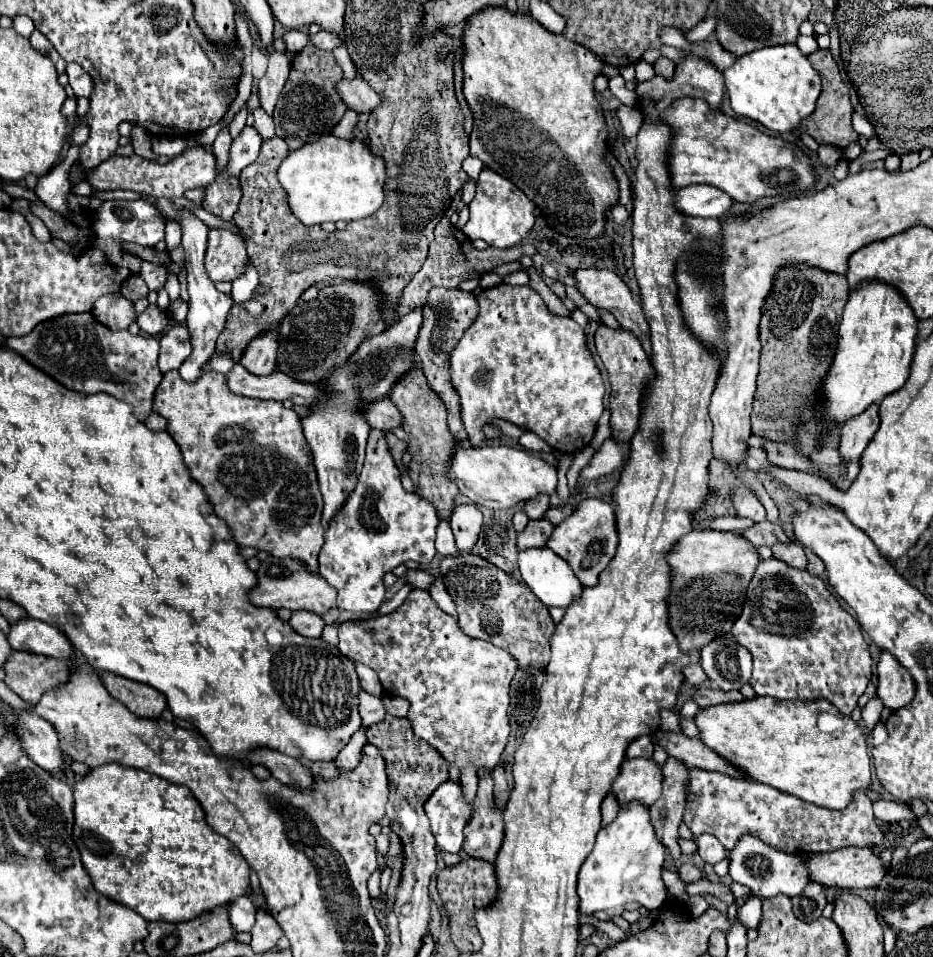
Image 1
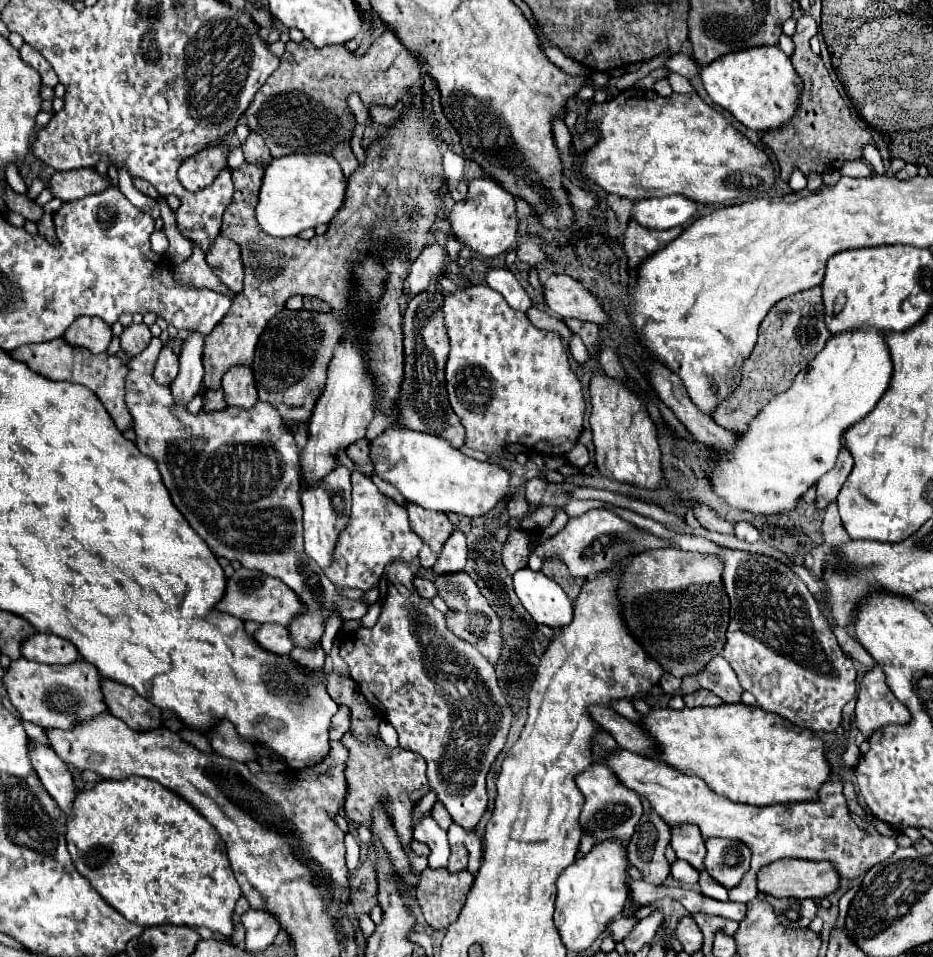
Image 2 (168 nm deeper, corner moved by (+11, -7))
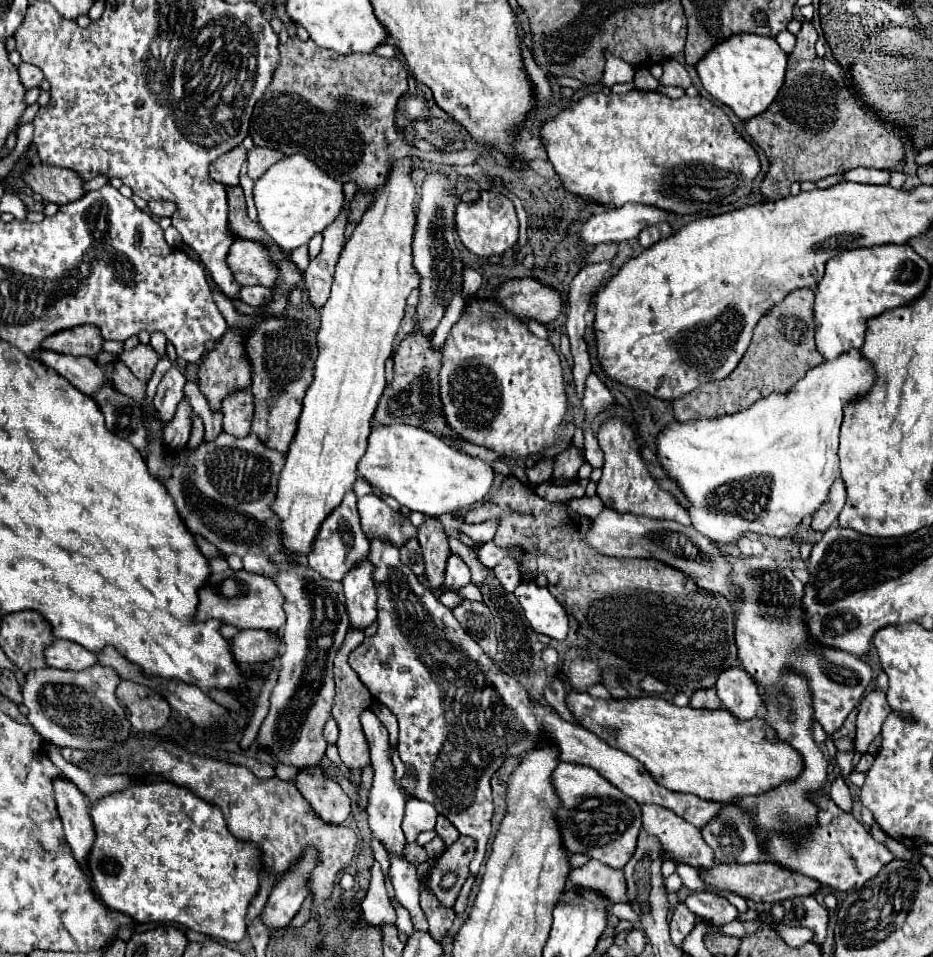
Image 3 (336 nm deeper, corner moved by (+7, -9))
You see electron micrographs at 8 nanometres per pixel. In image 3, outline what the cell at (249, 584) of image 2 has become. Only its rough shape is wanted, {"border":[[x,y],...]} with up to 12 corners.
{"border":[[212,574],[198,592],[194,620],[238,630],[280,630],[284,596],[266,576],[232,576],[242,594],[224,598]]}

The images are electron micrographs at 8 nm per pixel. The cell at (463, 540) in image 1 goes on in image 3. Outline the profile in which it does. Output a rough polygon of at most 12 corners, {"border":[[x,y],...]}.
{"border":[[450,556],[446,586],[462,588],[470,582],[470,570],[460,556]]}

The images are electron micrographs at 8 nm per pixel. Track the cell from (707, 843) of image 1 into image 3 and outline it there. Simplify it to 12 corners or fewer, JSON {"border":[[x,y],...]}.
{"border":[[642,806],[642,830],[678,860],[710,868],[700,830],[662,806]]}

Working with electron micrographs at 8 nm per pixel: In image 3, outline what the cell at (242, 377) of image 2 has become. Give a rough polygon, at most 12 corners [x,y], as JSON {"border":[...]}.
{"border":[[250,390],[222,402],[222,430],[234,438],[250,432]]}

